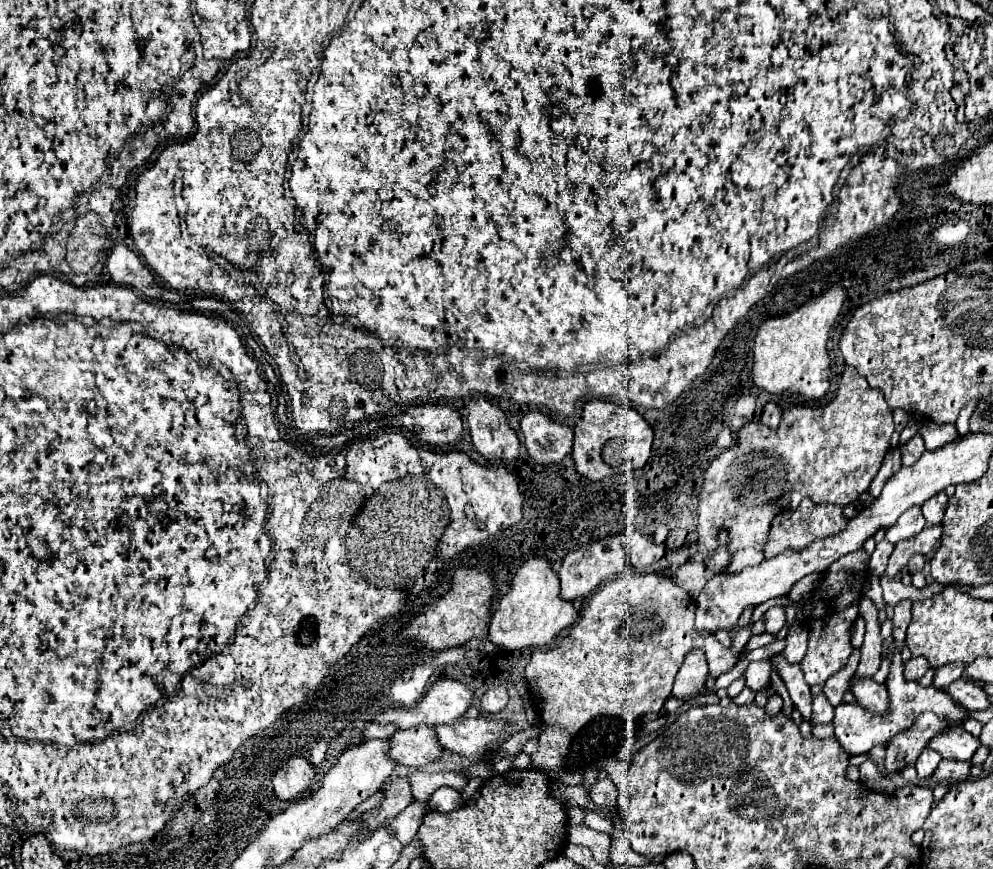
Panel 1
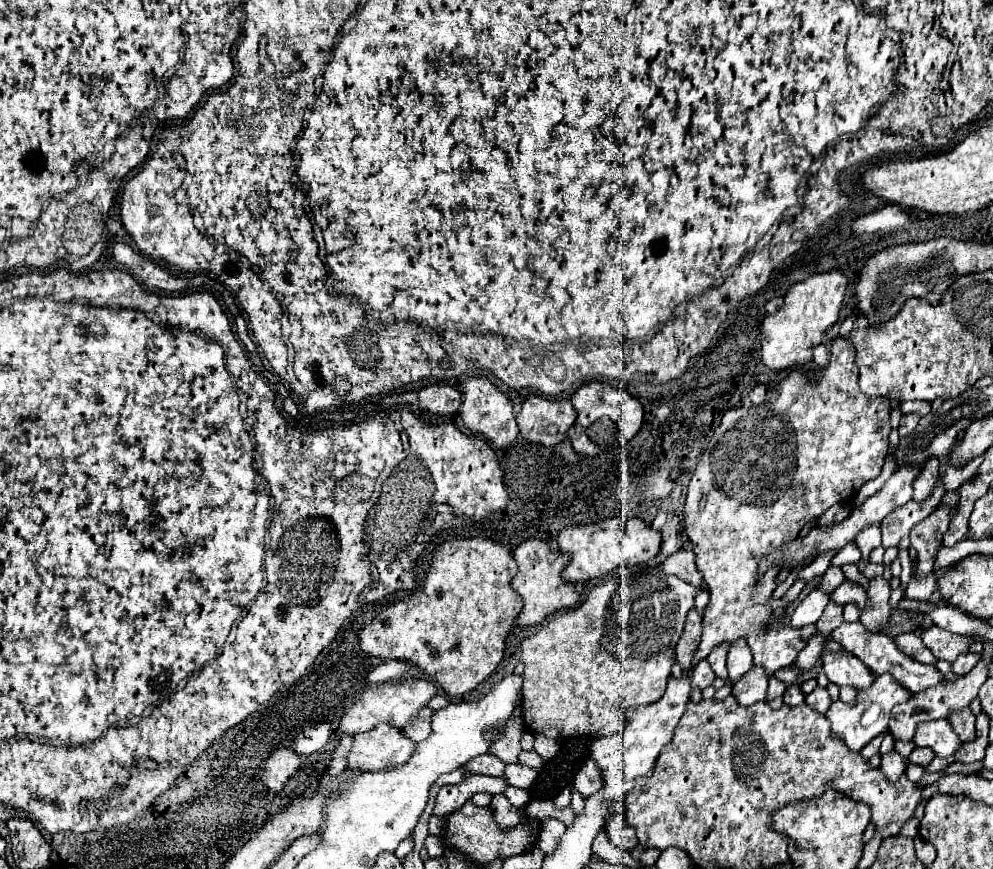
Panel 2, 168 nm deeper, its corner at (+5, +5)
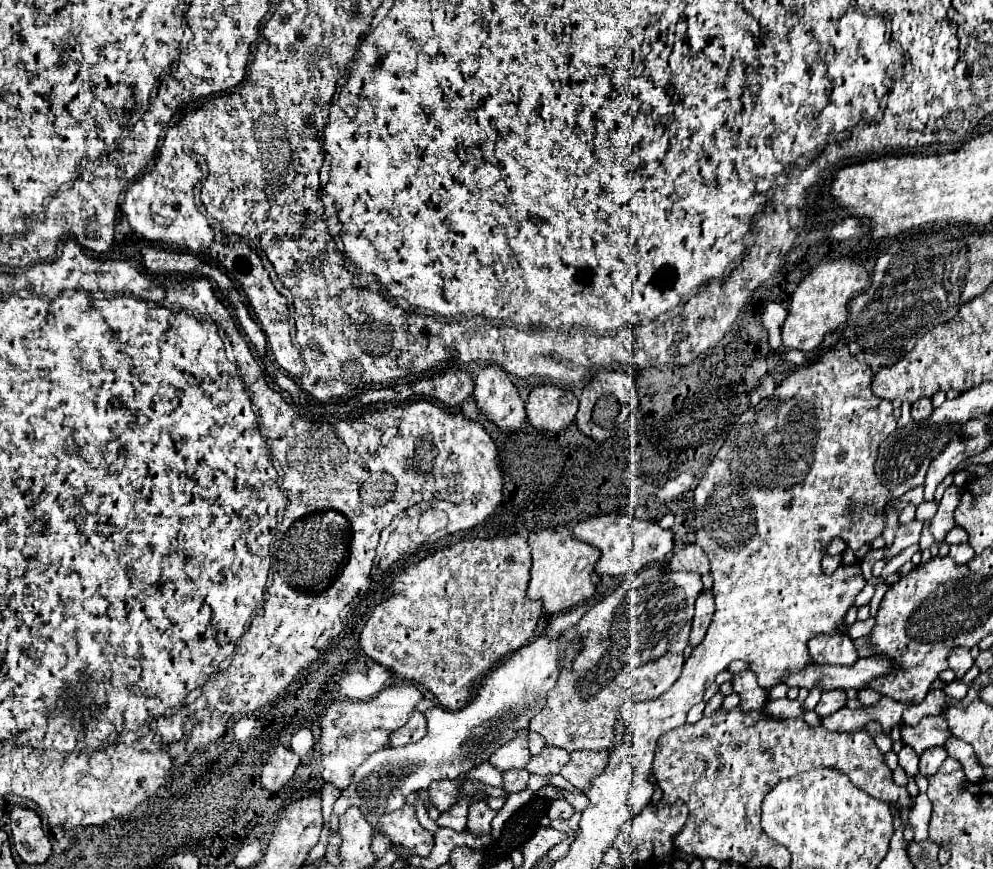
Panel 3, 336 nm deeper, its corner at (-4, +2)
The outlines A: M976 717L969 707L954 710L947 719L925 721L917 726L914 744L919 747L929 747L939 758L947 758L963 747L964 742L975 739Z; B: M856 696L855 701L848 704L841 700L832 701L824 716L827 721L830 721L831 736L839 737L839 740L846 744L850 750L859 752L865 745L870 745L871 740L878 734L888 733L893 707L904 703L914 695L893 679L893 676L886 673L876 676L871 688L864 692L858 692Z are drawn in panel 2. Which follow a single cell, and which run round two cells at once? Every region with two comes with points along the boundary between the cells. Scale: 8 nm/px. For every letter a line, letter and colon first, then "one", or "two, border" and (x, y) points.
A: two, border (947, 719), (951, 728), (963, 743)
B: one

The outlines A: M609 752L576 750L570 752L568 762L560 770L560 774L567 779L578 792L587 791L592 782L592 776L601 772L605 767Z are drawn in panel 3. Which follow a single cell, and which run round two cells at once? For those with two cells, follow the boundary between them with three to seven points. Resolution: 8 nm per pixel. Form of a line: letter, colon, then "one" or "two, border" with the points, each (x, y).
A: one

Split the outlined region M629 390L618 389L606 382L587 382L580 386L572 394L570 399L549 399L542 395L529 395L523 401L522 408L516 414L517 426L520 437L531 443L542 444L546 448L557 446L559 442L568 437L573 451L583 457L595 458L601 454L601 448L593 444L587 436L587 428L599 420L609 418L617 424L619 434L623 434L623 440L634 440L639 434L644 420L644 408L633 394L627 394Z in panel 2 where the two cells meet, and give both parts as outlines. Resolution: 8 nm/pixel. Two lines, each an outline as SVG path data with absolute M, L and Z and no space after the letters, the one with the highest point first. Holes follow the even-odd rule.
M592 381L583 384L572 394L570 401L576 413L576 420L567 431L567 437L577 455L595 458L601 454L601 448L597 444L593 444L587 436L587 428L599 418L613 420L617 424L619 434L623 434L623 440L634 440L635 436L639 434L644 420L644 408L631 392L630 394L627 393L629 393L629 390L618 389L611 384L606 384L606 382Z
M529 395L516 414L519 436L546 448L562 442L575 420L576 413L570 399L549 399L542 395Z

